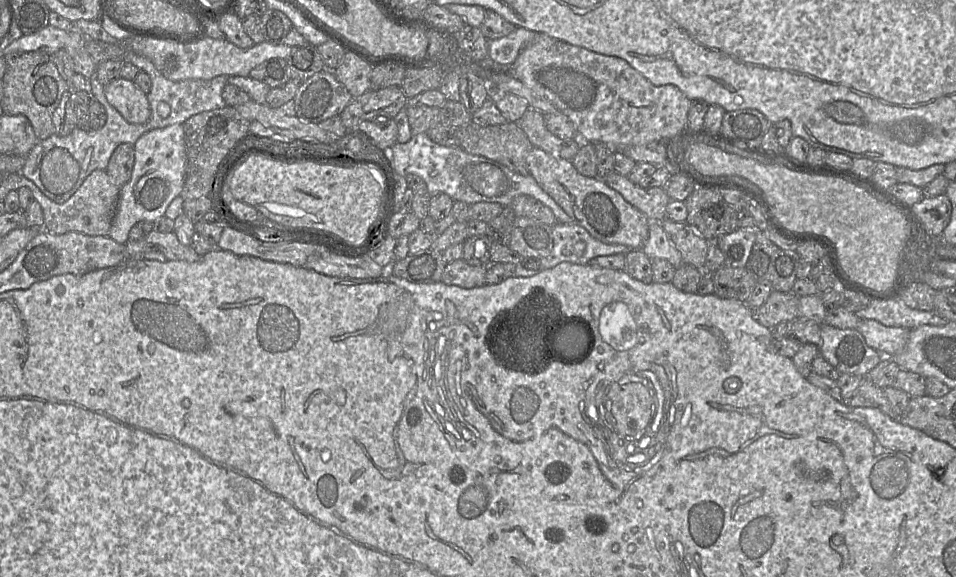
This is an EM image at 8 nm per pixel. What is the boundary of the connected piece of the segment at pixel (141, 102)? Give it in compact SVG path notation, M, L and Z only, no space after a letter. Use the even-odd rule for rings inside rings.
M118 77L103 86L107 101L131 124L144 124L151 117L145 94L133 81Z

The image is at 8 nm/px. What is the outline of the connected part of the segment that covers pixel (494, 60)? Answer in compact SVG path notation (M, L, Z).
M516 27L505 37L489 40L488 65L500 70L511 66L520 52L535 39L537 34L532 30Z

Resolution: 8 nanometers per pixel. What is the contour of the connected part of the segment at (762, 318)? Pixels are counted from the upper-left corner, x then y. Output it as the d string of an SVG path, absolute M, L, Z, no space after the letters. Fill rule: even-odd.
M772 291L767 301L753 310L755 319L771 329L781 322L792 322L799 317L799 297L794 293Z

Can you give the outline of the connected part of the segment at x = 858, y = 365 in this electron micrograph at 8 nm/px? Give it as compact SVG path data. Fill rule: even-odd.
M821 326L819 354L840 374L867 377L882 360L882 355L869 347L857 329Z

